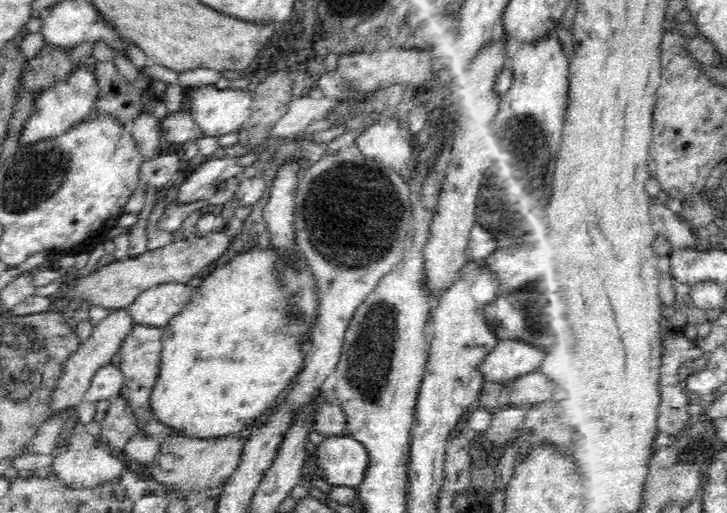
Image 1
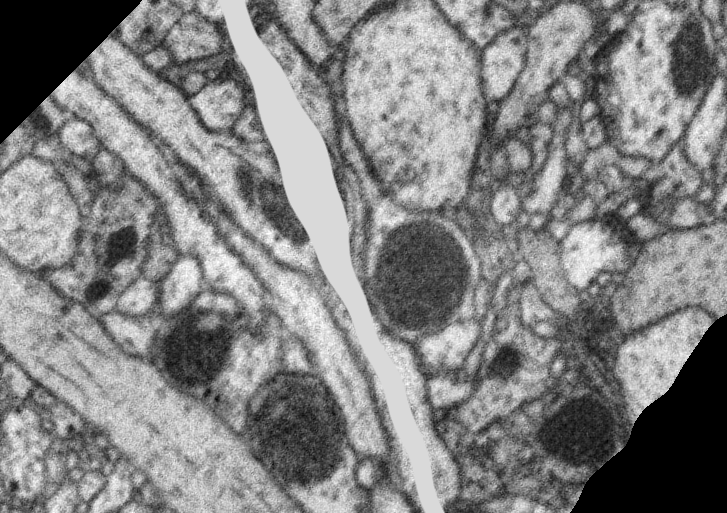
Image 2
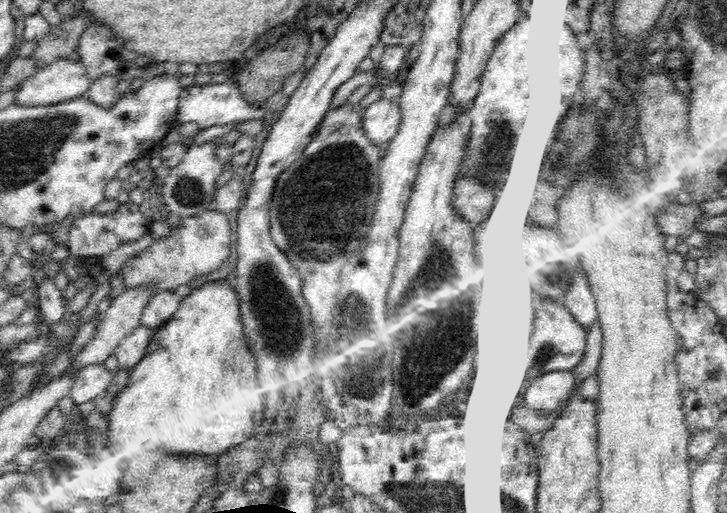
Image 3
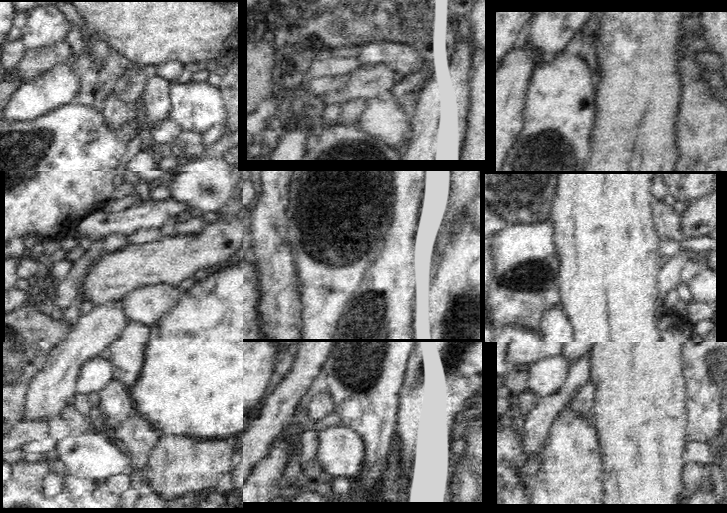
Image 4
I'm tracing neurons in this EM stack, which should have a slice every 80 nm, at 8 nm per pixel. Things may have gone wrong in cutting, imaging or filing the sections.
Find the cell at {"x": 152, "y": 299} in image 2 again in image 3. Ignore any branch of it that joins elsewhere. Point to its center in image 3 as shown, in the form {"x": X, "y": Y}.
{"x": 545, "y": 395}

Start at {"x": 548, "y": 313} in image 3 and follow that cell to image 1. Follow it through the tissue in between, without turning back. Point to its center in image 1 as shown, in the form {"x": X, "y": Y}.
{"x": 515, "y": 358}

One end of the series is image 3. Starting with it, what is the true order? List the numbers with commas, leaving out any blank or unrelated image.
3, 4, 1, 2

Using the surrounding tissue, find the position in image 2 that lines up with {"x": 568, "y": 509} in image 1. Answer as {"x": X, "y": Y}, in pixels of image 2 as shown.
{"x": 17, "y": 241}

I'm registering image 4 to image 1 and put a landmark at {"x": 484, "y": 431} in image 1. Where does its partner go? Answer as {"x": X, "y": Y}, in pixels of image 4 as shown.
{"x": 509, "y": 415}

